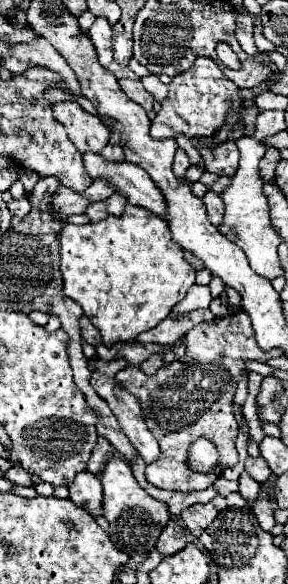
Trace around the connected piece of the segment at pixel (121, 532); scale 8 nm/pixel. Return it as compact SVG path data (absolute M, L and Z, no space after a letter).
M111 458L101 474L103 484L103 508L105 518L109 520L109 538L115 542L115 546L127 554L143 554L151 552L155 548L155 542L169 522L169 506L161 500L155 500L149 496L139 482L133 476L131 464L123 458Z

